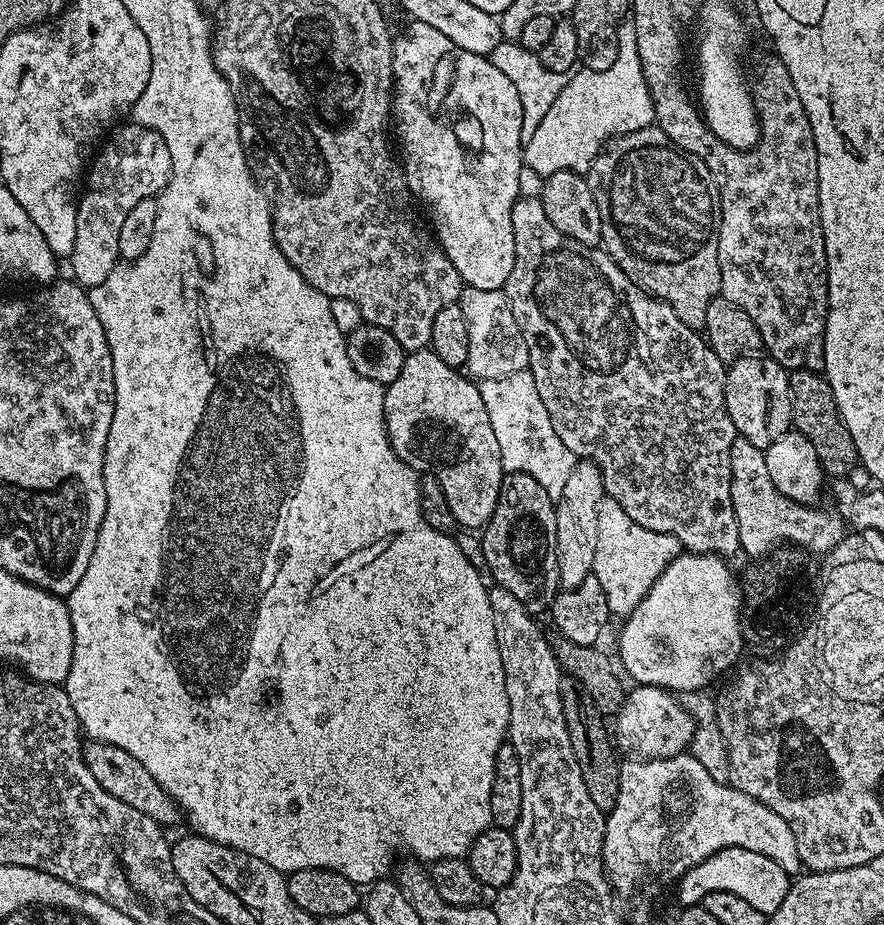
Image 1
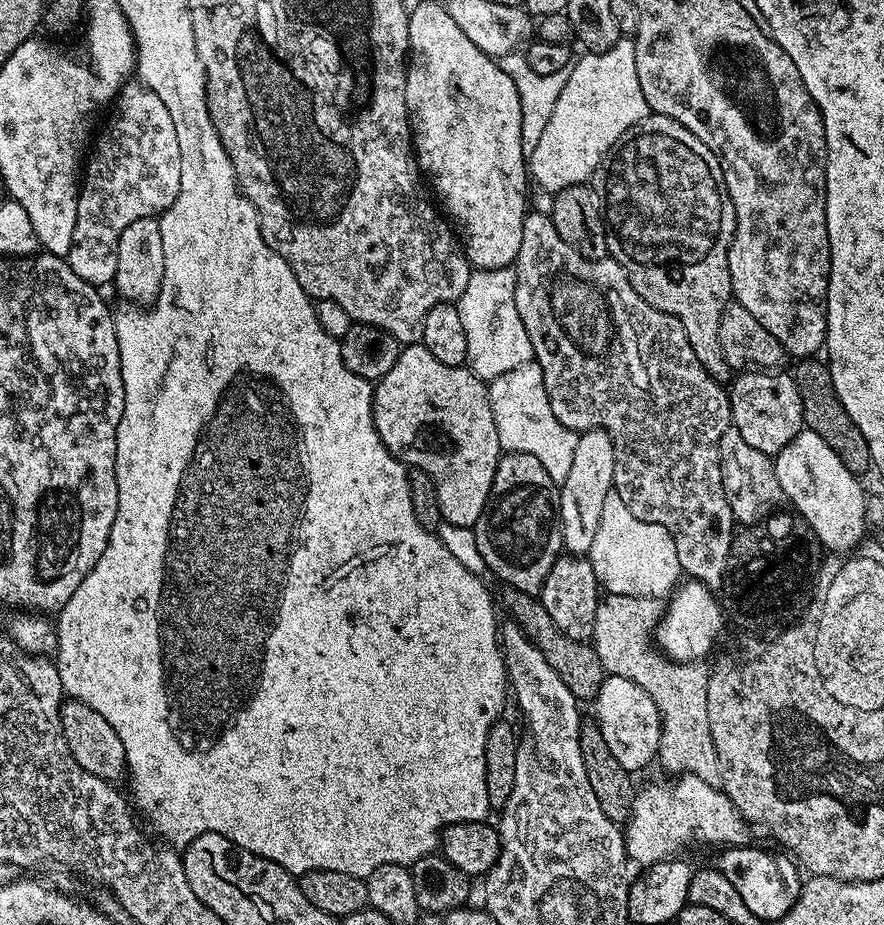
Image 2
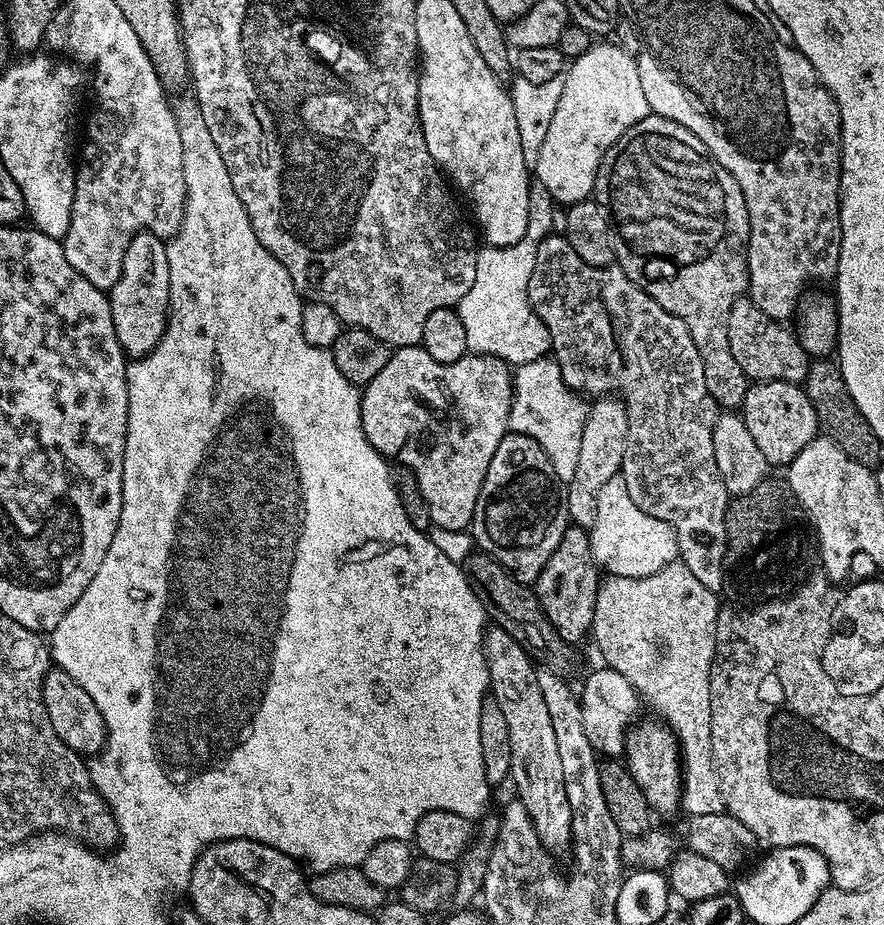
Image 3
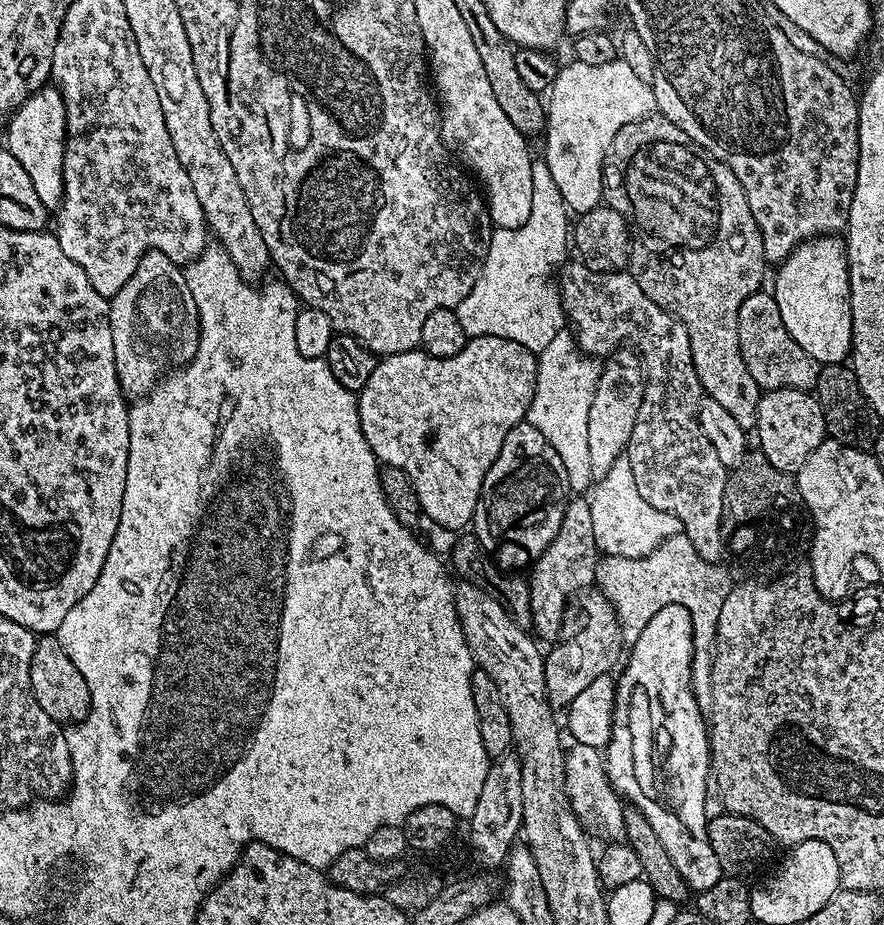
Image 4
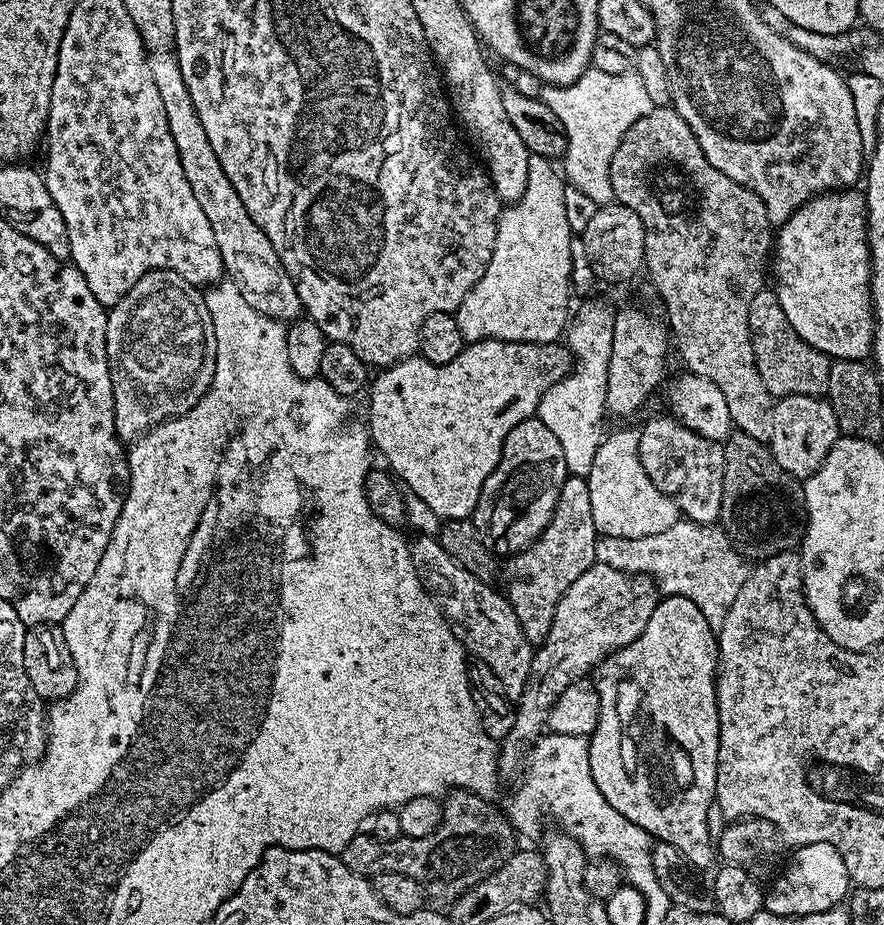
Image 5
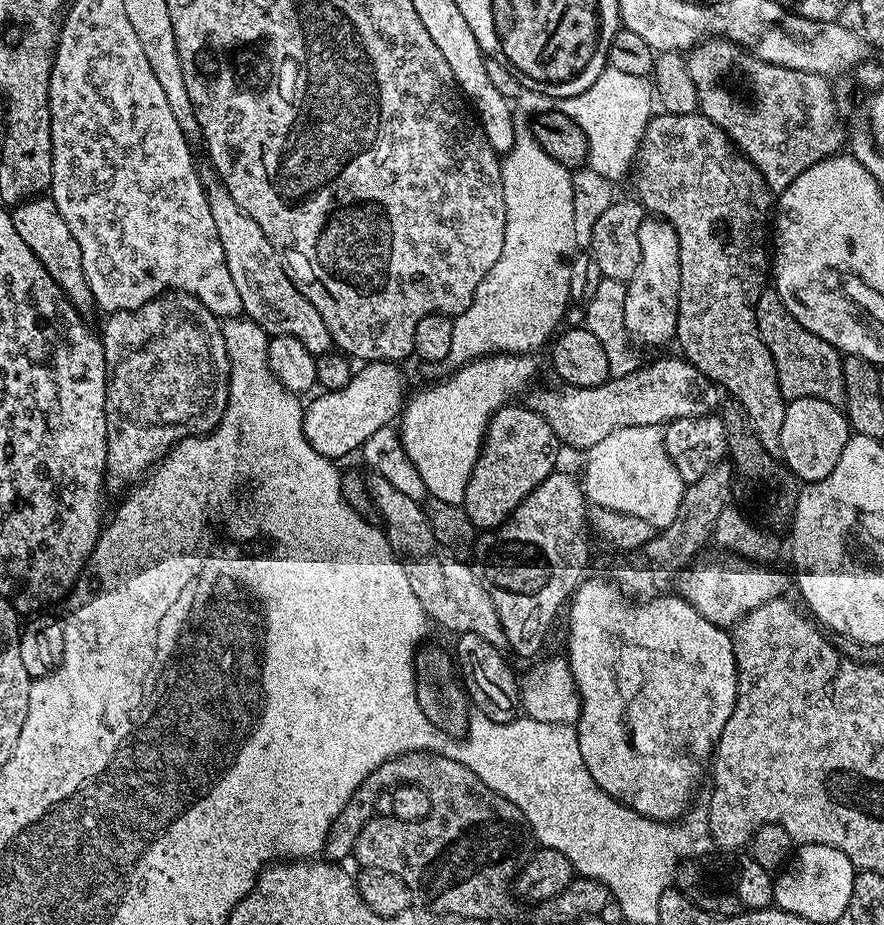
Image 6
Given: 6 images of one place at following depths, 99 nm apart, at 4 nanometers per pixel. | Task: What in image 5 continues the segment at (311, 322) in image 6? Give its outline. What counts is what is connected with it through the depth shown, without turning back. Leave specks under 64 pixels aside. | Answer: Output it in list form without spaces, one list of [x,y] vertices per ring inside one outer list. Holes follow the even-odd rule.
[[[168,50],[153,51],[148,65],[154,74],[154,83],[158,85],[158,94],[162,94],[162,106],[166,106],[170,134],[182,162],[182,174],[186,174],[186,182],[190,182],[198,206],[202,206],[206,218],[210,218],[210,230],[214,230],[214,239],[218,241],[225,273],[254,310],[281,322],[297,319],[302,312],[298,290],[286,266],[282,266],[270,238],[266,238],[254,218],[250,218],[246,206],[242,206],[242,198],[238,198],[238,190],[234,190],[230,178],[226,178],[226,170],[222,170],[222,162],[218,162],[218,154],[214,154],[214,146],[210,146],[210,138],[206,138],[206,129],[198,119],[198,110],[194,110],[194,101],[175,55]]]

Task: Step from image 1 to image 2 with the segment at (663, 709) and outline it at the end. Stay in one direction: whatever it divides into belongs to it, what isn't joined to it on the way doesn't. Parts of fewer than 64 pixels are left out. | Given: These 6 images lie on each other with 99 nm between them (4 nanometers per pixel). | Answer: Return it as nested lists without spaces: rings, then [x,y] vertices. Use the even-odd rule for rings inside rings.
[[[605,675],[594,707],[594,723],[602,730],[602,738],[606,738],[606,746],[613,752],[614,758],[618,758],[618,766],[627,772],[639,774],[648,763],[657,759],[663,726],[658,706],[642,686],[628,678]]]

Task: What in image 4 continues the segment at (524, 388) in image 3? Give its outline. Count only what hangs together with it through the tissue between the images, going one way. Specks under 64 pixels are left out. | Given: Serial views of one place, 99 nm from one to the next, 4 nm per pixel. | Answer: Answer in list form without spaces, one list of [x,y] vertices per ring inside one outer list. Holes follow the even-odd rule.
[[[561,330],[554,334],[550,346],[546,346],[536,361],[536,385],[534,398],[528,407],[527,423],[542,433],[542,438],[554,446],[562,466],[566,466],[568,490],[572,494],[584,494],[593,485],[590,470],[590,445],[588,424],[590,423],[590,402],[594,402],[597,369],[592,369],[593,361],[576,345],[571,331]]]

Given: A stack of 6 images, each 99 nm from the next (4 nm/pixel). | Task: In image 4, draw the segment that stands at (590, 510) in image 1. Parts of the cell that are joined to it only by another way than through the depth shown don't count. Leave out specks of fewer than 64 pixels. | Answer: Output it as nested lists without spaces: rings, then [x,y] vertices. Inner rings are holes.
[[[617,350],[603,361],[604,369],[599,369],[594,390],[594,402],[590,402],[590,423],[588,424],[588,442],[590,445],[590,470],[593,481],[600,480],[614,466],[614,462],[625,455],[630,434],[634,434],[634,426],[641,420],[644,411],[644,365],[635,351]]]

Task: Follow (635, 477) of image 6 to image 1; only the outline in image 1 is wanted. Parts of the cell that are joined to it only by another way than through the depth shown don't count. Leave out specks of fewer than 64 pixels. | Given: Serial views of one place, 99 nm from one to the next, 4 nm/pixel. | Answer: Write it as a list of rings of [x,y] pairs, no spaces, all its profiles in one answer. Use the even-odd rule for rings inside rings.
[[[605,495],[598,506],[598,550],[594,550],[594,566],[592,575],[602,582],[602,590],[606,590],[606,602],[609,613],[613,617],[626,618],[646,598],[650,586],[666,570],[666,566],[682,549],[678,538],[667,536],[654,530],[646,530],[646,526],[638,526],[614,498]]]

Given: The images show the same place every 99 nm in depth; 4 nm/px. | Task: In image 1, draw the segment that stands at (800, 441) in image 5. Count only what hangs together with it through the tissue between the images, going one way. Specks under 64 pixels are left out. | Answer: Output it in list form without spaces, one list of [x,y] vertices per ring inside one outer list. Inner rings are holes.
[[[767,354],[743,356],[727,365],[724,397],[730,422],[734,422],[738,435],[754,442],[754,446],[766,449],[792,428],[792,395],[788,373],[789,369]]]

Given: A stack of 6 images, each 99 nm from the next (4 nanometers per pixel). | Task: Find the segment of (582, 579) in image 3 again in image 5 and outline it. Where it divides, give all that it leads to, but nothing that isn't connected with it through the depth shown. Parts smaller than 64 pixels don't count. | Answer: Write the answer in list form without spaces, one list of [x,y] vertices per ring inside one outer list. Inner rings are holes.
[[[569,476],[556,499],[556,509],[546,530],[521,552],[503,561],[504,585],[507,596],[526,638],[532,645],[543,642],[554,621],[555,607],[572,582],[577,581],[594,564],[598,533],[594,526],[594,509],[590,507],[590,486],[582,476]]]

